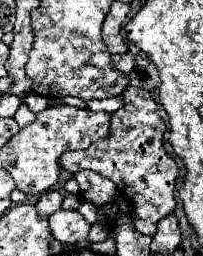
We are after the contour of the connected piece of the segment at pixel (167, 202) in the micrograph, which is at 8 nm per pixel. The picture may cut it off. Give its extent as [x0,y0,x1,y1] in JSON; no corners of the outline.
[62,85,178,235]

